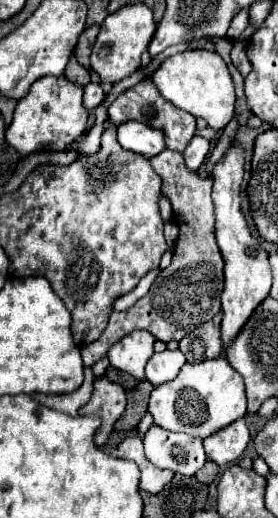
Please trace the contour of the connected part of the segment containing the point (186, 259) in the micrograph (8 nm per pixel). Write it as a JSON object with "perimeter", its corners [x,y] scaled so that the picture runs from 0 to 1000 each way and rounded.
{"perimeter":[[[594,288],[572,303],[543,307],[550,326],[586,349],[586,376],[608,384],[622,419],[644,434],[644,461],[622,481],[622,504],[601,519],[572,527],[536,566],[507,573],[486,589],[450,600],[414,600],[385,635],[363,651],[291,674],[299,701],[327,708],[342,697],[371,693],[392,670],[435,658],[486,635],[529,635],[565,658],[651,658],[701,631],[759,620],[795,600],[795,558],[802,558],[802,500],[773,469],[766,450],[766,392],[759,392],[759,346],[730,346],[680,330],[658,315],[658,295]]]}

